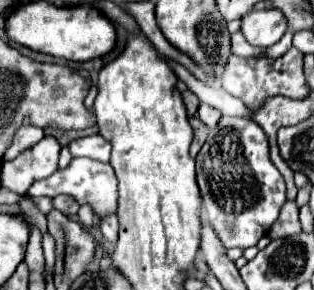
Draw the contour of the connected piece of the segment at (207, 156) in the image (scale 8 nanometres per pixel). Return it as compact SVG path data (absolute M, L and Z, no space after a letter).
M223 116L217 126L211 128L207 142L197 154L197 184L201 190L201 206L213 228L217 230L221 242L227 248L249 248L259 242L261 236L269 232L273 222L279 216L281 206L287 202L285 198L285 180L275 168L275 164L269 158L269 142L265 132L259 124L245 120L245 118L233 118Z

